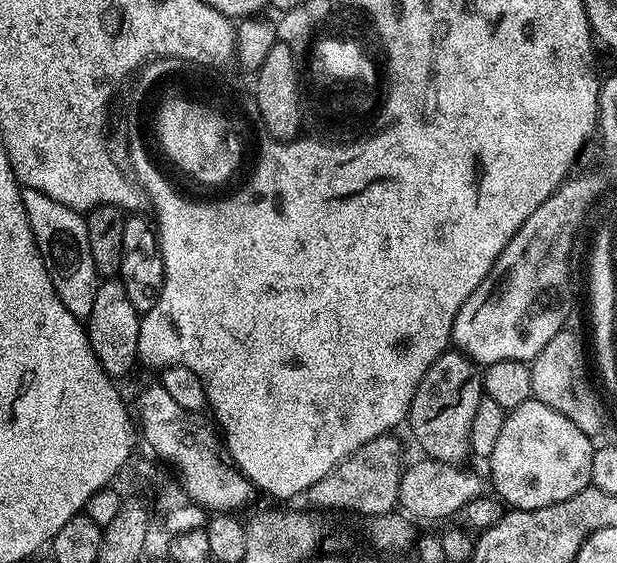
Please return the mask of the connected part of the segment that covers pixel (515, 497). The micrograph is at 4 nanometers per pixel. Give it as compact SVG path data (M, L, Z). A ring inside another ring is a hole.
M531 398L507 411L506 421L500 429L500 439L488 457L488 480L491 485L494 483L493 493L511 509L536 510L552 506L591 487L595 449L591 437L576 430L564 414Z

